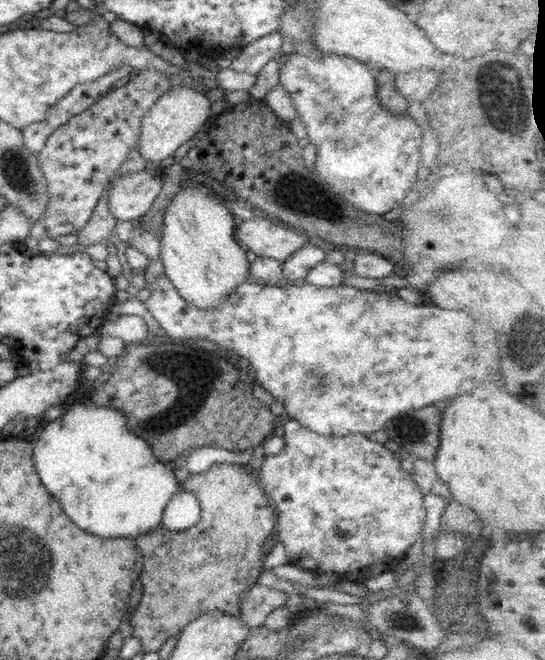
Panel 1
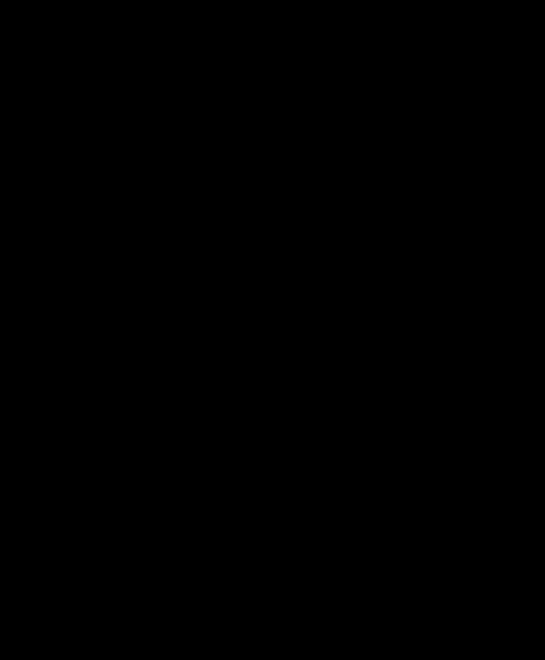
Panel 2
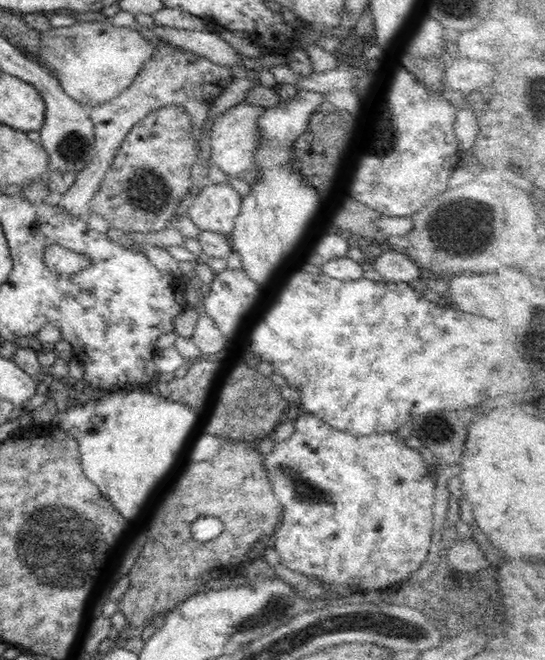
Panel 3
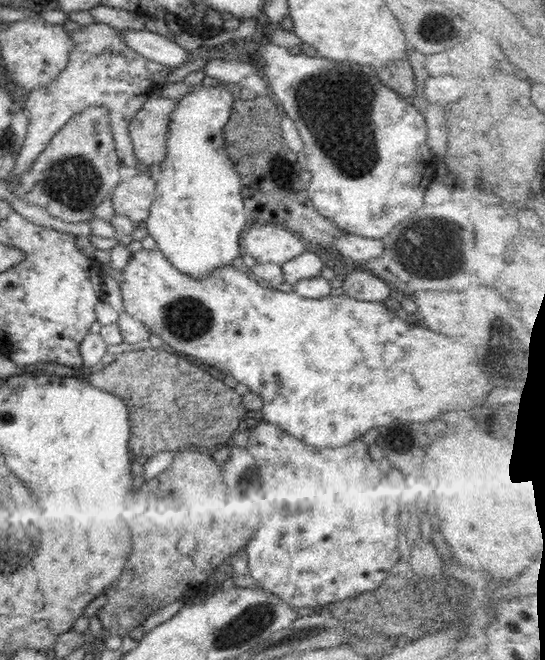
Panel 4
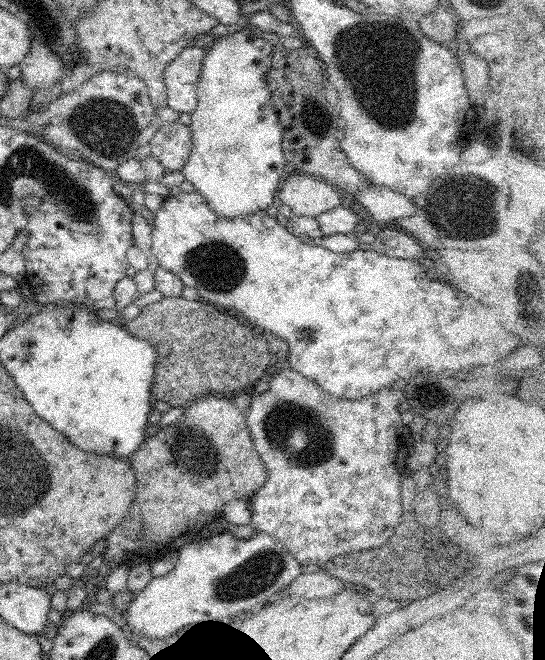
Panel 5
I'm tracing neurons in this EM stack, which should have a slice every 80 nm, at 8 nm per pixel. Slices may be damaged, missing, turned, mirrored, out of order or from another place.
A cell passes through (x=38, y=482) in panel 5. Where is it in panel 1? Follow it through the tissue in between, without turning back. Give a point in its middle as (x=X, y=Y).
(x=25, y=592)

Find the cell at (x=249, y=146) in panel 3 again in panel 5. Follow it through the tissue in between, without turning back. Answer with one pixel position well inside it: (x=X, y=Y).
(x=180, y=79)

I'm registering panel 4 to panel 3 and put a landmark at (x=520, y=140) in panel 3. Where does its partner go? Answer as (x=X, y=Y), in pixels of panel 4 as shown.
(x=487, y=158)

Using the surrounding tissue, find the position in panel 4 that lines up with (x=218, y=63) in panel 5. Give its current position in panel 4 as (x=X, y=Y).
(x=178, y=114)

